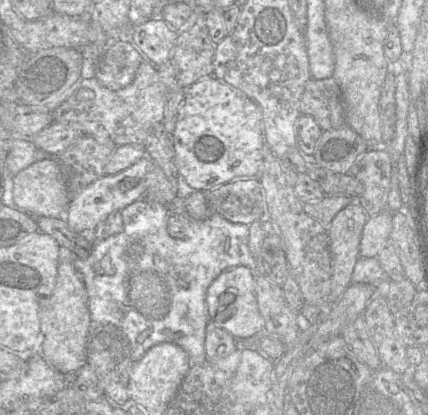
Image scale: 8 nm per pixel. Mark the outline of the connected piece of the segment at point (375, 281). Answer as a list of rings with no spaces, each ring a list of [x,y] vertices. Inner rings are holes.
[[[359,256],[352,276],[351,283],[369,284],[375,289],[375,296],[386,298],[389,292],[390,280],[383,270],[378,257]]]

